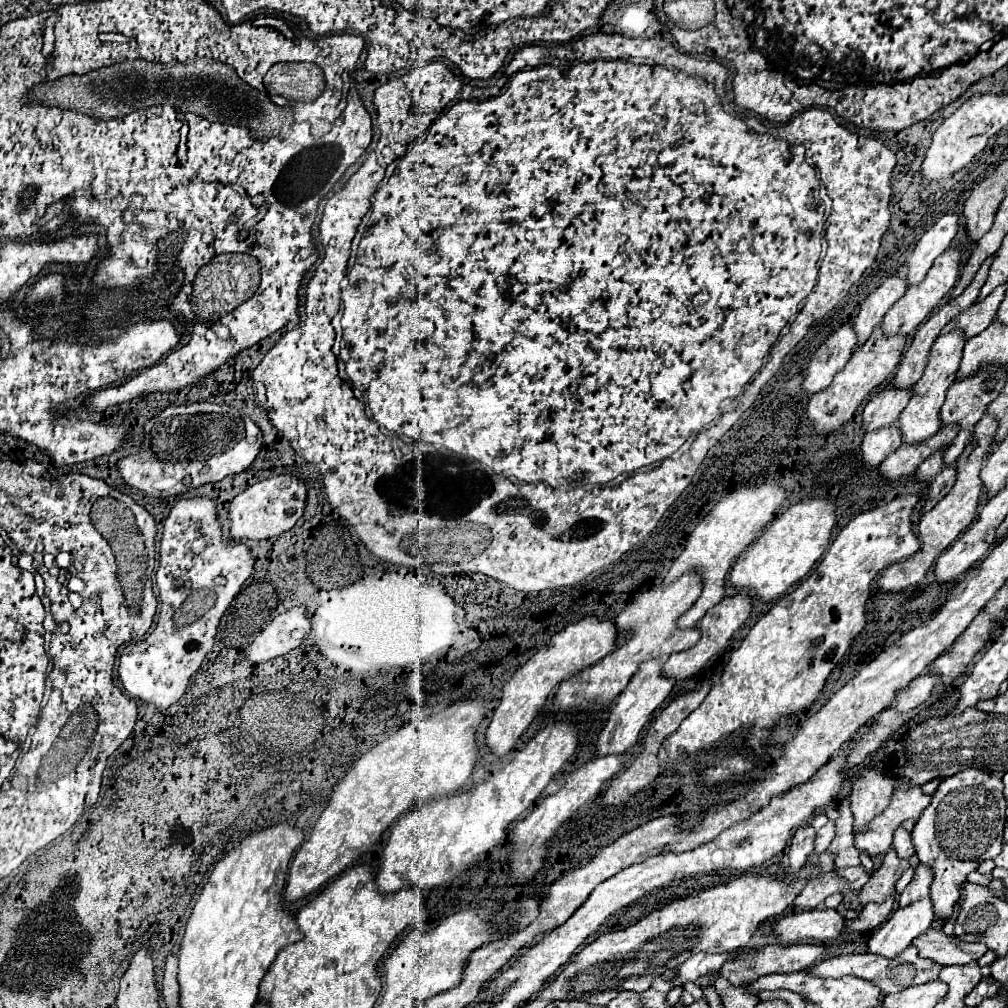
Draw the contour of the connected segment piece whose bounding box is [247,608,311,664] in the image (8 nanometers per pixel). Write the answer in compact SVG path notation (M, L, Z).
M291 608L279 614L247 648L247 660L253 664L285 656L297 648L311 632L309 618L303 608Z

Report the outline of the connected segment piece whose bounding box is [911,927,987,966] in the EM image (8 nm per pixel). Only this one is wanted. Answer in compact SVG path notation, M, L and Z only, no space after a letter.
M931 927L921 936L917 936L911 942L911 946L919 950L921 958L931 958L941 966L969 964L987 952L987 946L981 942L967 944L967 942L961 942L959 938L945 936L943 930L939 931Z

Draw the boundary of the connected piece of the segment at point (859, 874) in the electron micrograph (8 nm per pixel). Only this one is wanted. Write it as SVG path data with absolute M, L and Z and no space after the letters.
M855 866L855 868L839 870L839 876L847 878L855 890L861 890L861 888L867 884L867 880L873 876L873 872L875 872L875 868L867 872L867 868L865 868L865 866Z

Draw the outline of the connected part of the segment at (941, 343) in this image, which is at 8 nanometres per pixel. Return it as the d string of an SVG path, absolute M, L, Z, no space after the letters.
M949 332L945 336L939 336L933 344L933 348L929 350L929 360L925 366L925 372L921 376L919 382L913 384L911 388L911 400L907 404L907 408L901 412L897 424L901 428L901 436L903 442L907 444L921 444L925 440L929 440L931 436L935 436L939 432L939 408L945 400L945 392L947 388L955 382L955 372L959 368L961 362L961 350L963 350L965 338L961 336L961 332Z

